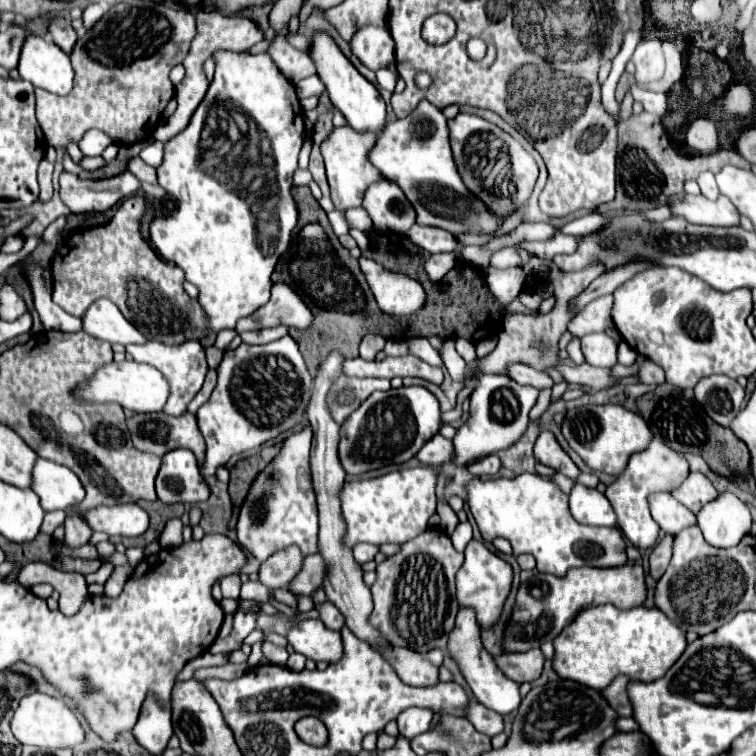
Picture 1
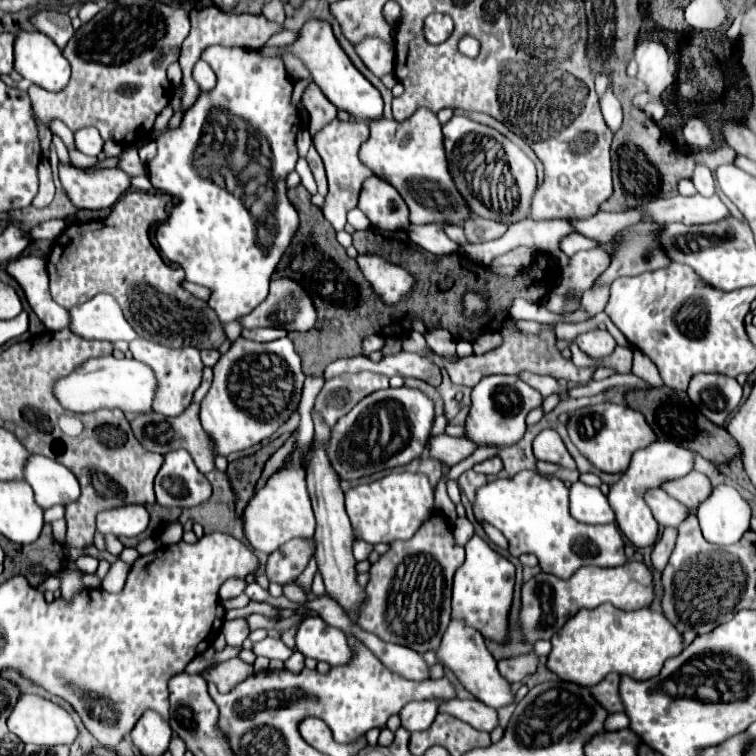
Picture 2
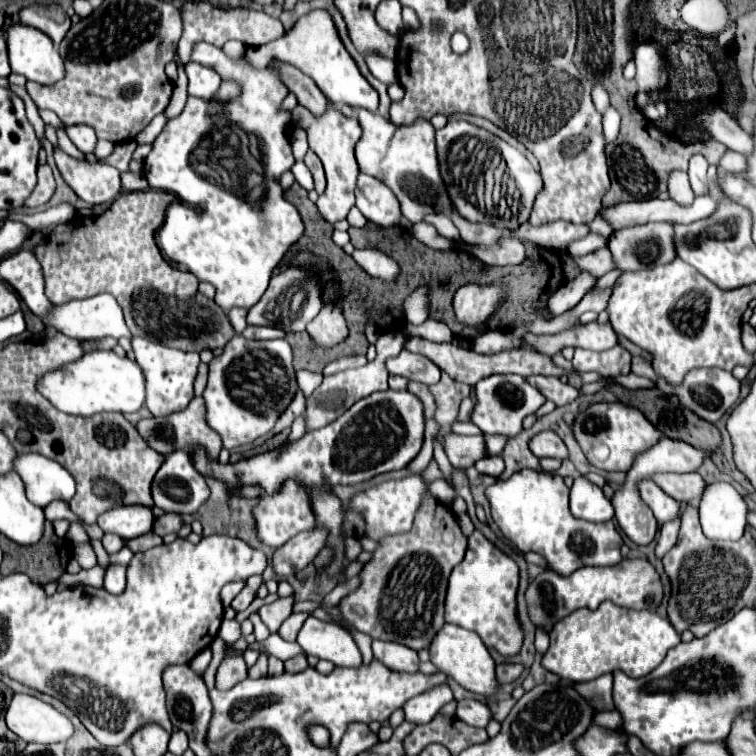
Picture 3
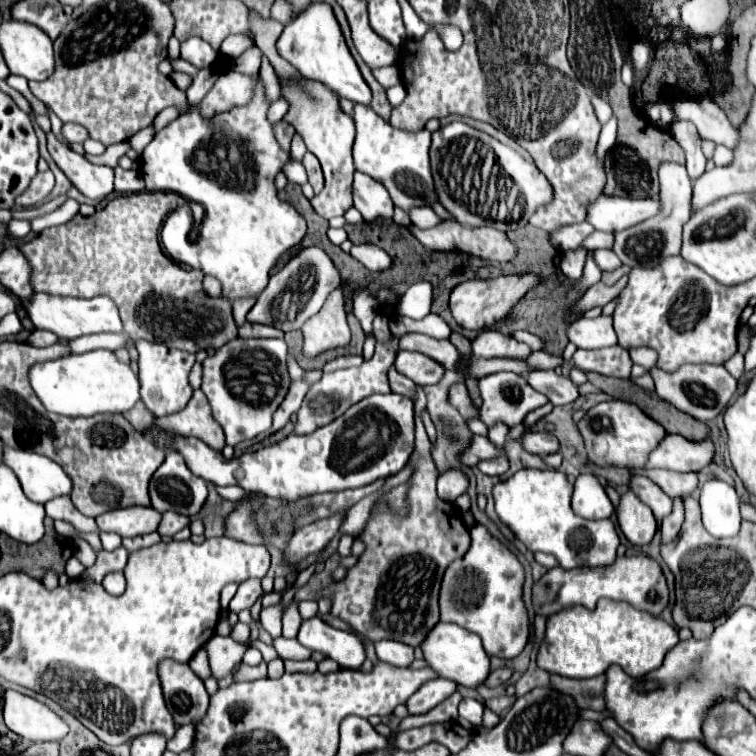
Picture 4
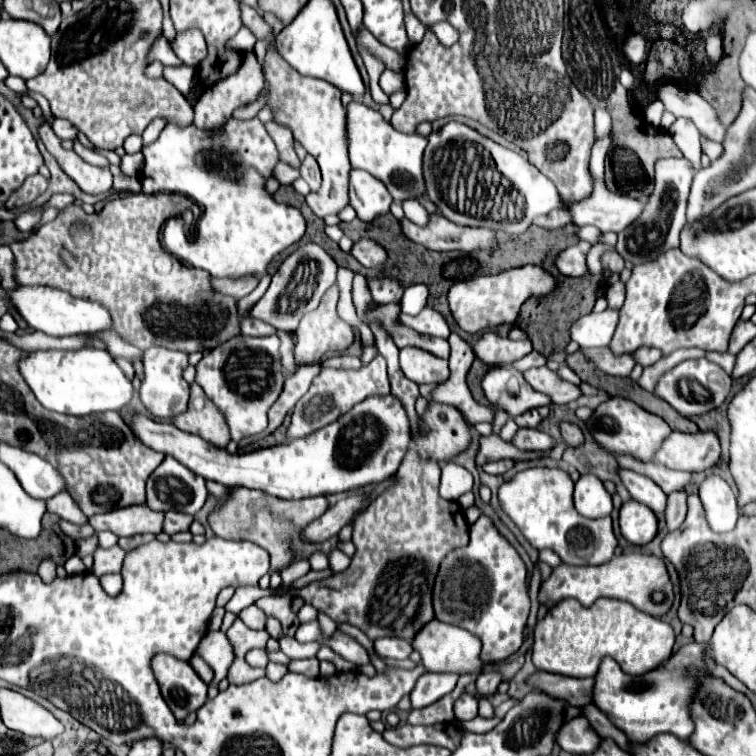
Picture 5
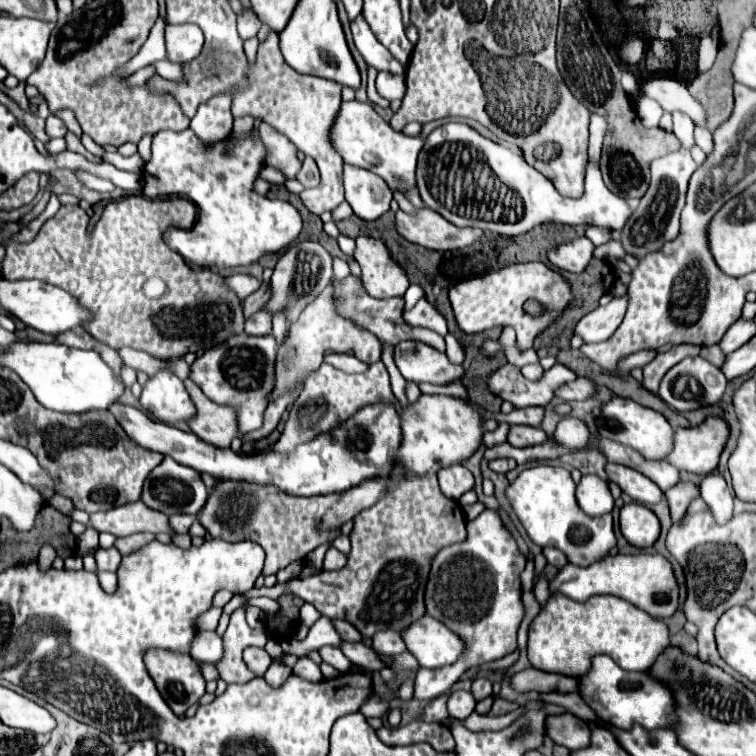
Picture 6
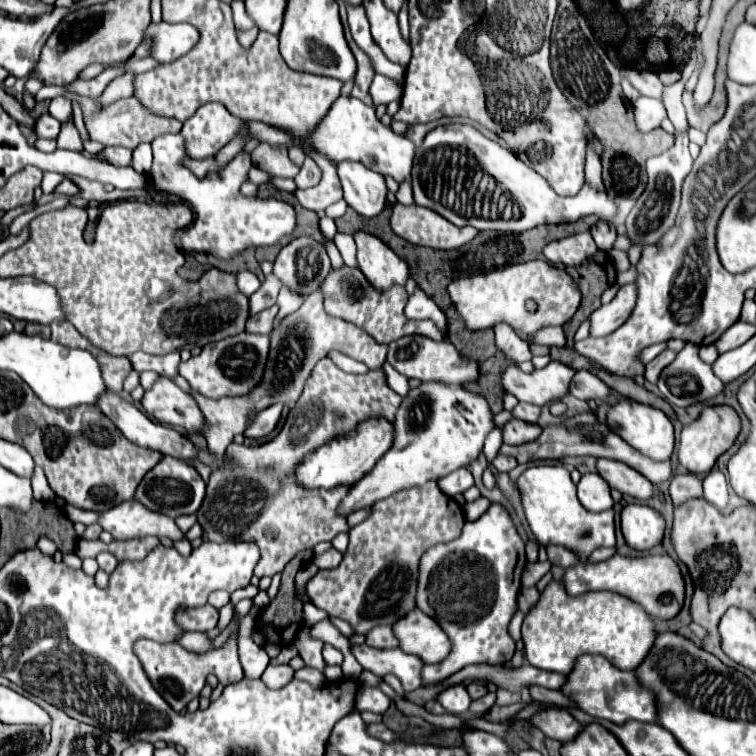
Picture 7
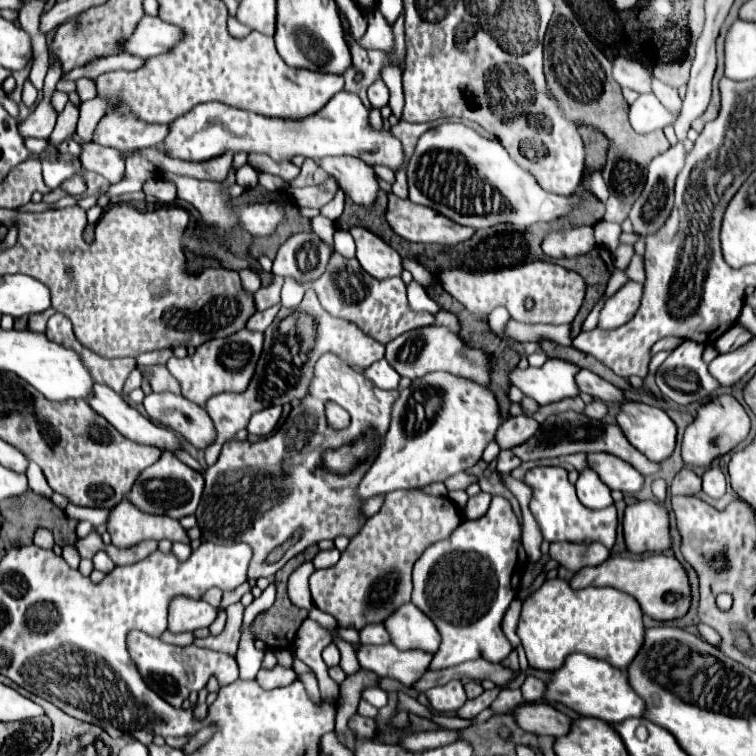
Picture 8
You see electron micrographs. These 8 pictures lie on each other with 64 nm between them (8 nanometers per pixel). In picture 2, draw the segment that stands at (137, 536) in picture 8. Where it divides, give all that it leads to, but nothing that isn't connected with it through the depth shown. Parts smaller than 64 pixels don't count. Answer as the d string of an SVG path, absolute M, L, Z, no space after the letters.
M128 504L112 510L104 510L96 516L96 528L102 534L114 536L138 536L148 528L148 510L140 504Z

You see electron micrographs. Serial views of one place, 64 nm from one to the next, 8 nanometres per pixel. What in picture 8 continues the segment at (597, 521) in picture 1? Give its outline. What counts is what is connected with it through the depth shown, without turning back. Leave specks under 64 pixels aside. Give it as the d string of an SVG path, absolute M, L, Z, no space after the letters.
M590 468L580 470L578 482L576 482L576 490L578 490L578 498L586 508L592 510L600 510L606 508L608 504L612 504L612 496L610 496L610 488L596 476L596 472L592 472Z

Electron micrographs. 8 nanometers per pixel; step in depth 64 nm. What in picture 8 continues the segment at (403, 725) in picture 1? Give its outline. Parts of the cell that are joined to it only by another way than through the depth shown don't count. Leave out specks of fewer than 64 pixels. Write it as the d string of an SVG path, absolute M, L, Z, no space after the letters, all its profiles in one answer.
M494 496L490 510L478 520L462 520L460 528L448 536L448 540L440 540L424 550L424 554L414 564L414 592L412 602L432 618L440 632L440 648L430 664L432 670L444 666L456 666L466 660L476 660L484 656L488 662L502 662L510 652L512 646L502 634L500 622L508 604L516 596L520 588L522 570L526 566L526 552L522 548L522 526L510 508L510 502L502 496Z

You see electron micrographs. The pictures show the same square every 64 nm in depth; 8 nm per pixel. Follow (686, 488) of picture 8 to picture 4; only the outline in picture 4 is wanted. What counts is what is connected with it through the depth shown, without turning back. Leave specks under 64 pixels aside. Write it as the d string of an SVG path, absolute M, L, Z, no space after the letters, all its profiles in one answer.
M674 498L672 512L662 520L662 542L670 542L678 536L682 520L684 520L684 500Z

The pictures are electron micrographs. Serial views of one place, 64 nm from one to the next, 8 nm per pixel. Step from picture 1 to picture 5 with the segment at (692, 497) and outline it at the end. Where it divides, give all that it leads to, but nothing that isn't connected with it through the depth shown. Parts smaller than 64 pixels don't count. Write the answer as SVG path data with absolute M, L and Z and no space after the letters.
M614 454L614 458L622 468L628 468L628 470L634 470L638 474L652 478L666 494L670 494L674 490L686 490L686 486L688 486L688 480L690 480L688 472L670 470L670 468L664 468L662 464L656 464L656 462L640 462L628 454L620 454L620 456Z

